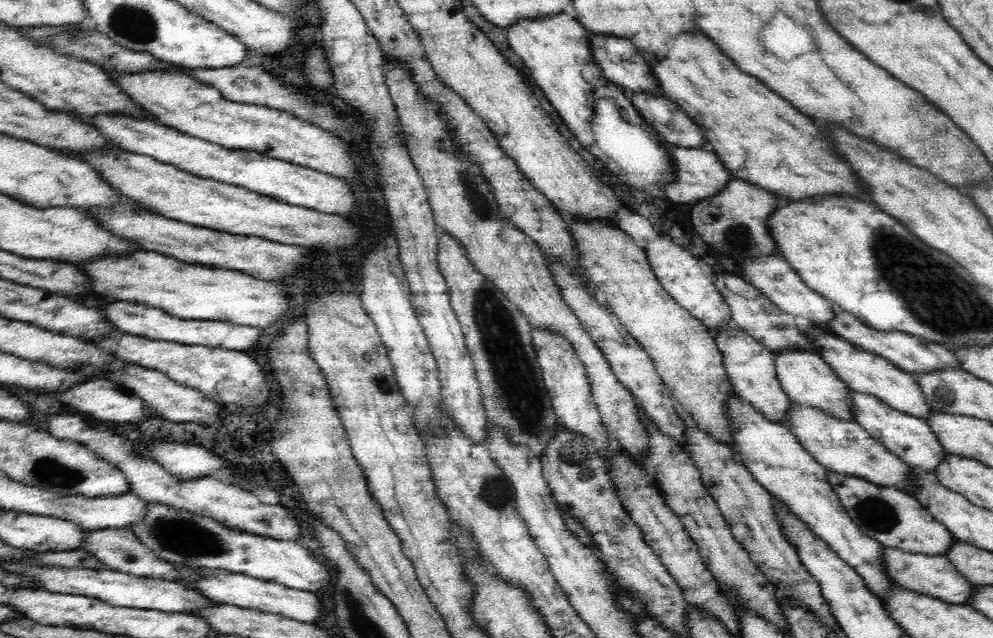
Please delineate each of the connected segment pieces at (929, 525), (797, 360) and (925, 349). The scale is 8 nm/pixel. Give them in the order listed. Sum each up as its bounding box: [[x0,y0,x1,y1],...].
[[827,472,956,556],[774,351,855,422],[829,303,962,375]]

